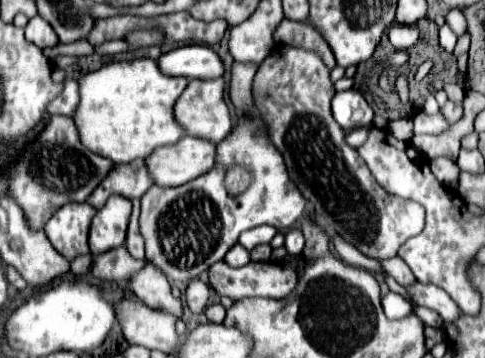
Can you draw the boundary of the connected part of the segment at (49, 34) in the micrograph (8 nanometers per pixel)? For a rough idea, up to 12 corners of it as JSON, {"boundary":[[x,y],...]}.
{"boundary":[[40,16],[28,20],[26,40],[54,48],[56,32]]}

